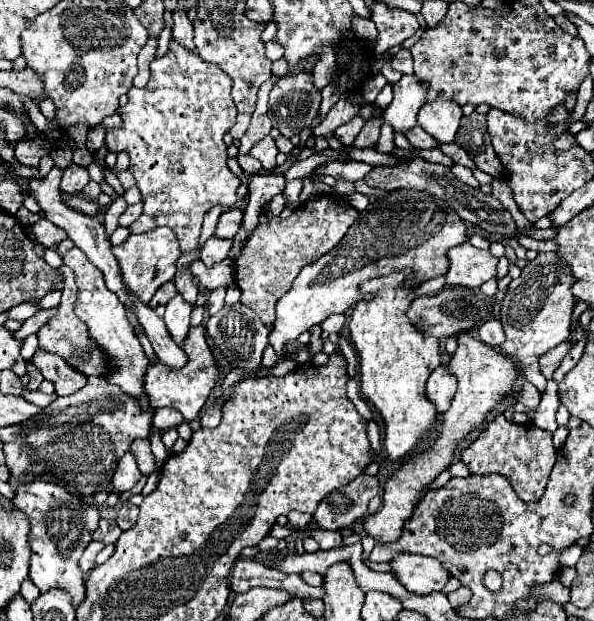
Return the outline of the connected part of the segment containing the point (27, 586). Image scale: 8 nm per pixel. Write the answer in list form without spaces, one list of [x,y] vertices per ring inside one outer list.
[[[29,577],[21,583],[21,595],[25,597],[25,601],[27,601],[27,603],[33,603],[33,601],[39,597],[39,593],[41,593],[41,591],[33,585],[33,581],[31,581]]]

